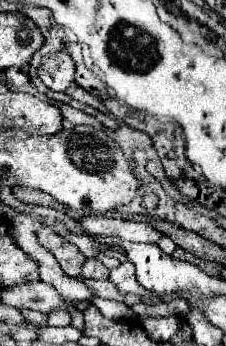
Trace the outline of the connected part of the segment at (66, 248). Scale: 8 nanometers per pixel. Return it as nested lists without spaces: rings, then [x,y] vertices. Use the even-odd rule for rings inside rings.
[[[48,226],[40,228],[36,232],[36,236],[38,236],[40,246],[44,246],[48,252],[54,254],[54,258],[62,266],[64,274],[68,274],[68,276],[80,276],[80,268],[86,262],[86,256],[82,256],[80,250],[74,244],[70,244],[68,240],[64,240],[62,236],[58,236]]]

